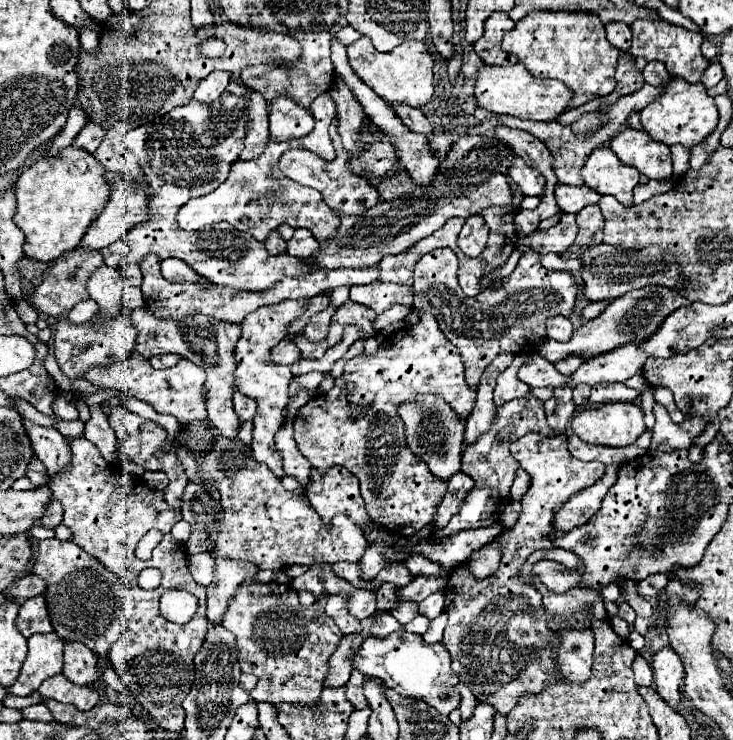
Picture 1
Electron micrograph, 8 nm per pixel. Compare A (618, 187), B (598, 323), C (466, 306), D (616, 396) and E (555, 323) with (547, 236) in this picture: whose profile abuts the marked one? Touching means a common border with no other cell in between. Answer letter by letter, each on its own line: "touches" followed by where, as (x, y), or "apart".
A: apart
B: apart
C: touches (530, 247)
D: apart
E: apart

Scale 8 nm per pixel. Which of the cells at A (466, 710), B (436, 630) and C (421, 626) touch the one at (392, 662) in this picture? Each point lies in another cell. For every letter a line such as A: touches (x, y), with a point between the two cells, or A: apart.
A: touches (459, 693)
B: touches (429, 642)
C: touches (411, 632)

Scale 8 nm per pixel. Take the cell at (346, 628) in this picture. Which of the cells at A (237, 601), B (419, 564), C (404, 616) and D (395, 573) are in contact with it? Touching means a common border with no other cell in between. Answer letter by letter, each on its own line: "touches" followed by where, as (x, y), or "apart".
A: touches (332, 617)
B: apart
C: apart
D: apart

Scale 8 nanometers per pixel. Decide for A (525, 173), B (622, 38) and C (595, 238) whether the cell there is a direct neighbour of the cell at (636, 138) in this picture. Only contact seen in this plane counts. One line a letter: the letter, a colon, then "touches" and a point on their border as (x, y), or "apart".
A: apart
B: apart
C: apart

